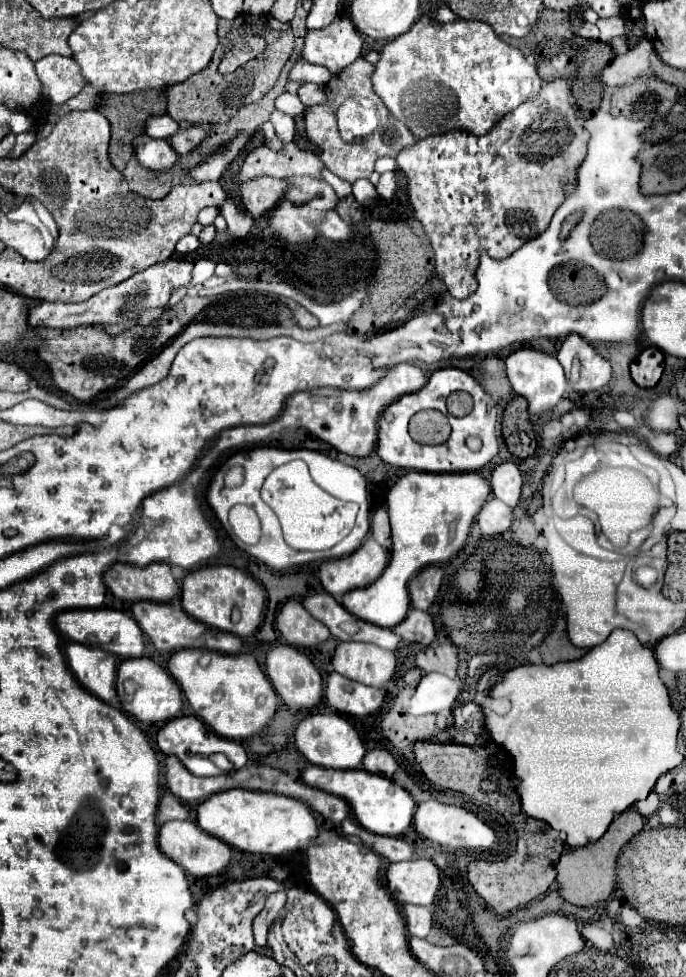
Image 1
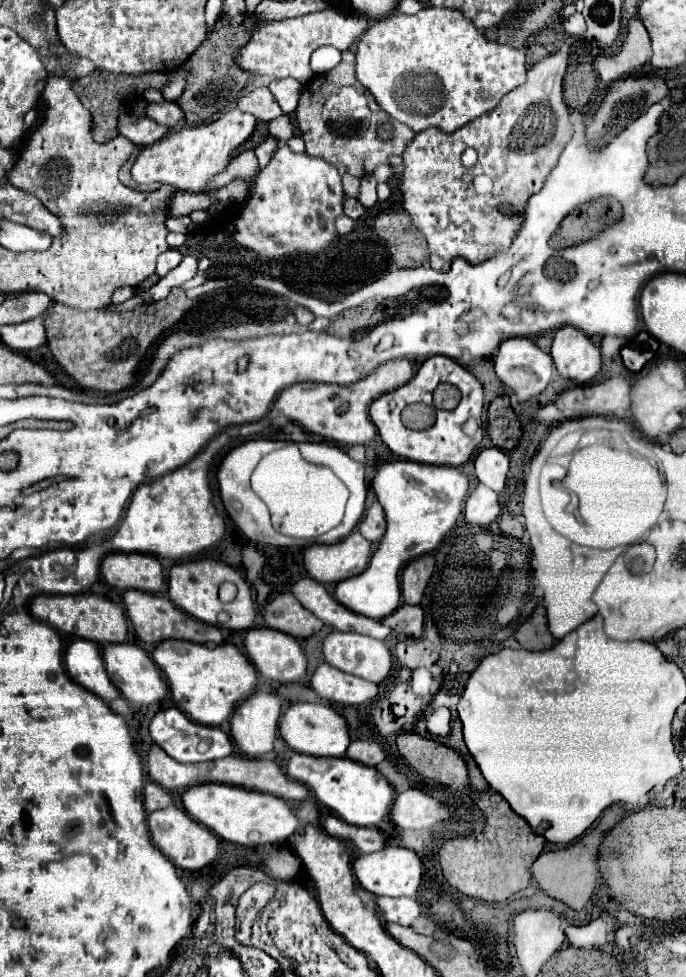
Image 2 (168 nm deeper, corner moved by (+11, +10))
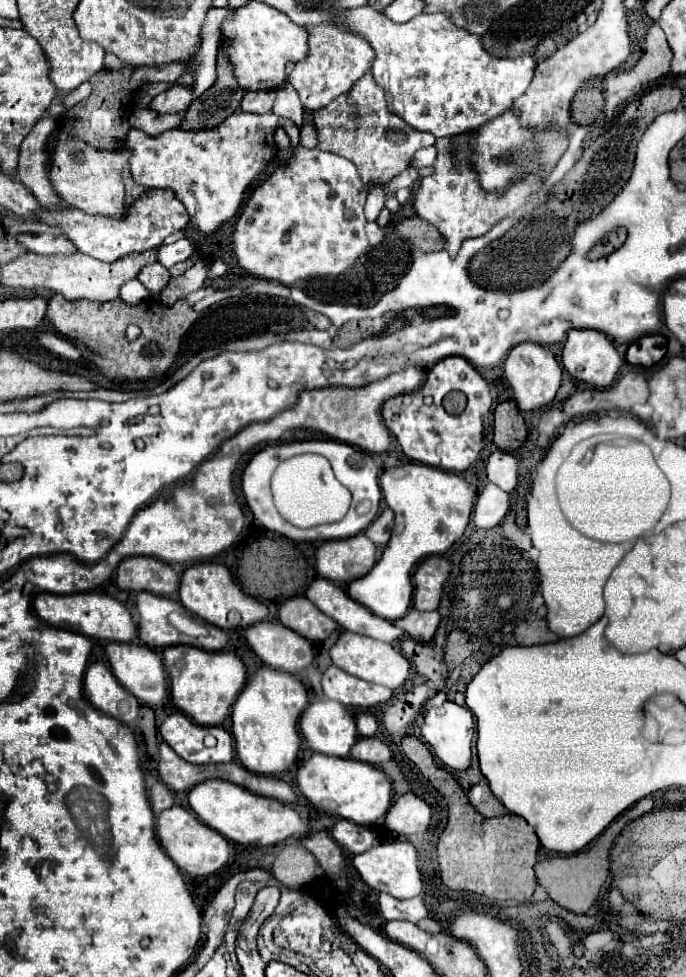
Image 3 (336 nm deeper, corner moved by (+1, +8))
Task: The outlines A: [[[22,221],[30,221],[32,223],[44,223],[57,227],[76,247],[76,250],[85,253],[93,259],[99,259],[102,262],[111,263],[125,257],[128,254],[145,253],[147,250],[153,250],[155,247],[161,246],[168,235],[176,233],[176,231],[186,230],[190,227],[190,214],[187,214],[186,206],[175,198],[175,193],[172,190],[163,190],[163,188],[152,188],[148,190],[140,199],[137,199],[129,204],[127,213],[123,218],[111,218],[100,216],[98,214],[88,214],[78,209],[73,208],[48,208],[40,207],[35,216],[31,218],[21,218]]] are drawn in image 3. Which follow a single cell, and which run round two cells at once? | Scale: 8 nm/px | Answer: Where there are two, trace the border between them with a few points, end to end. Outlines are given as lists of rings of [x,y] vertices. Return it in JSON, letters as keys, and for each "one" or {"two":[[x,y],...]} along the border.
{"A":"one"}

